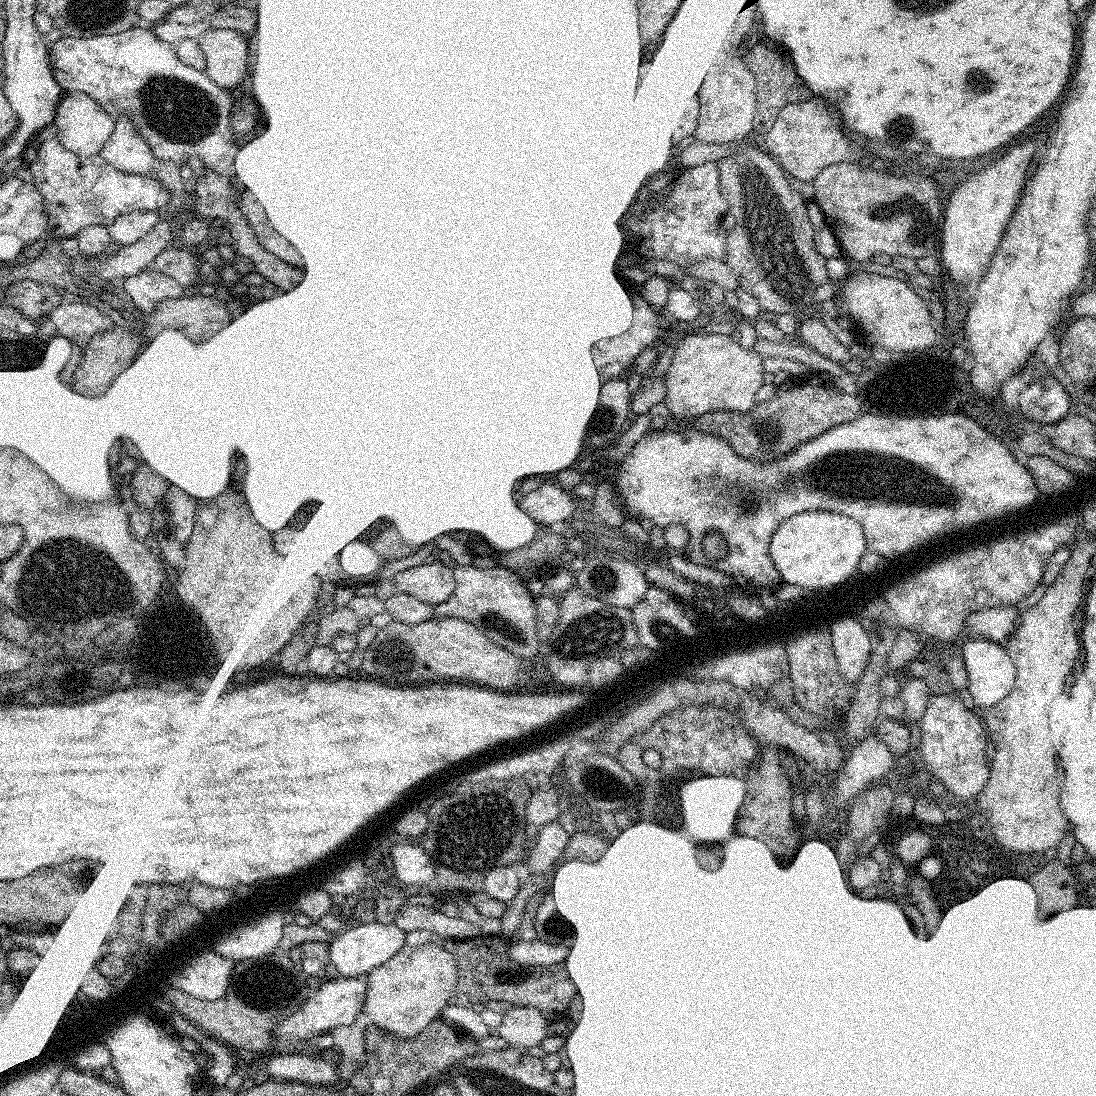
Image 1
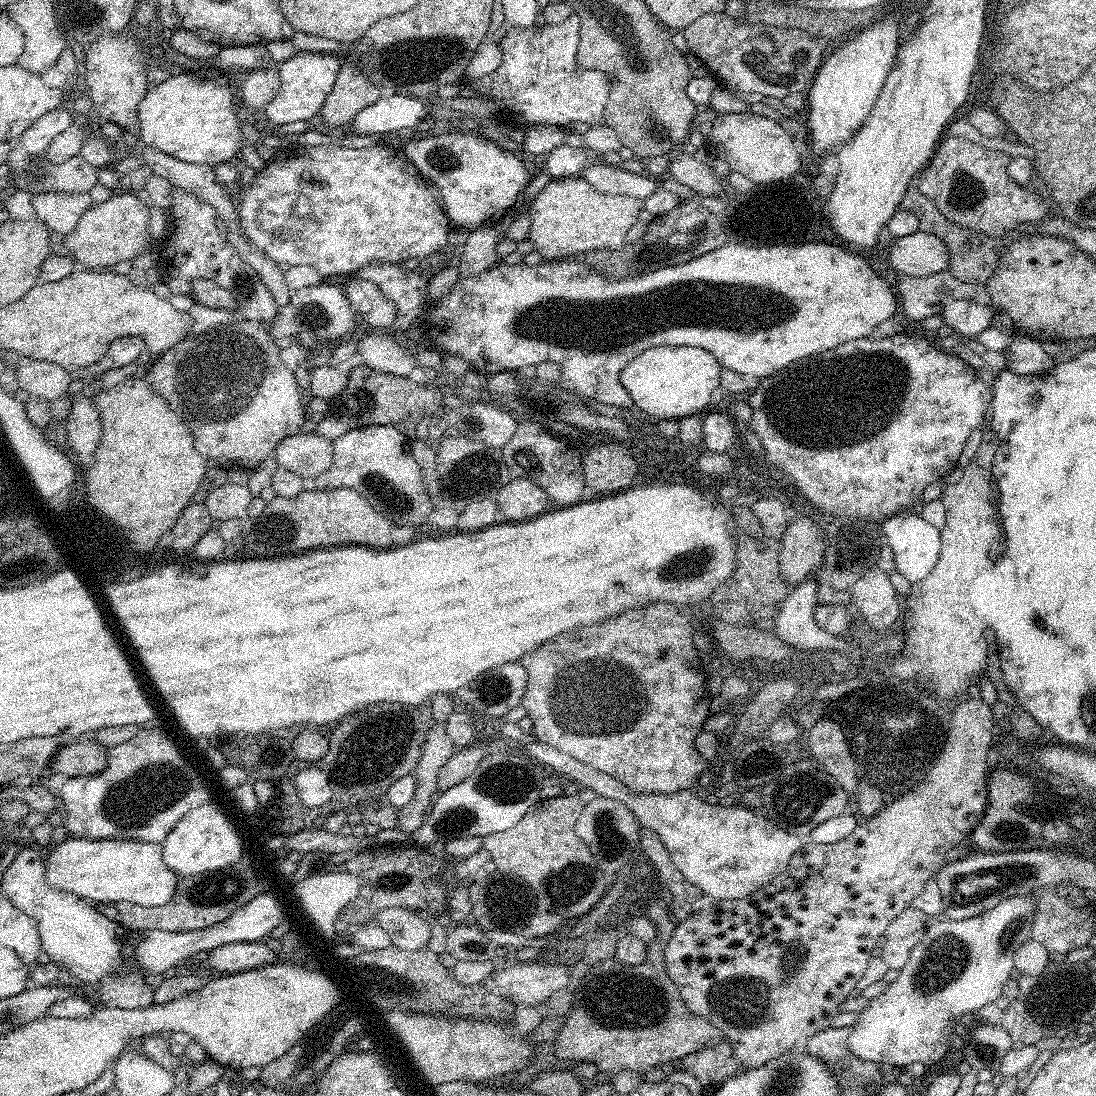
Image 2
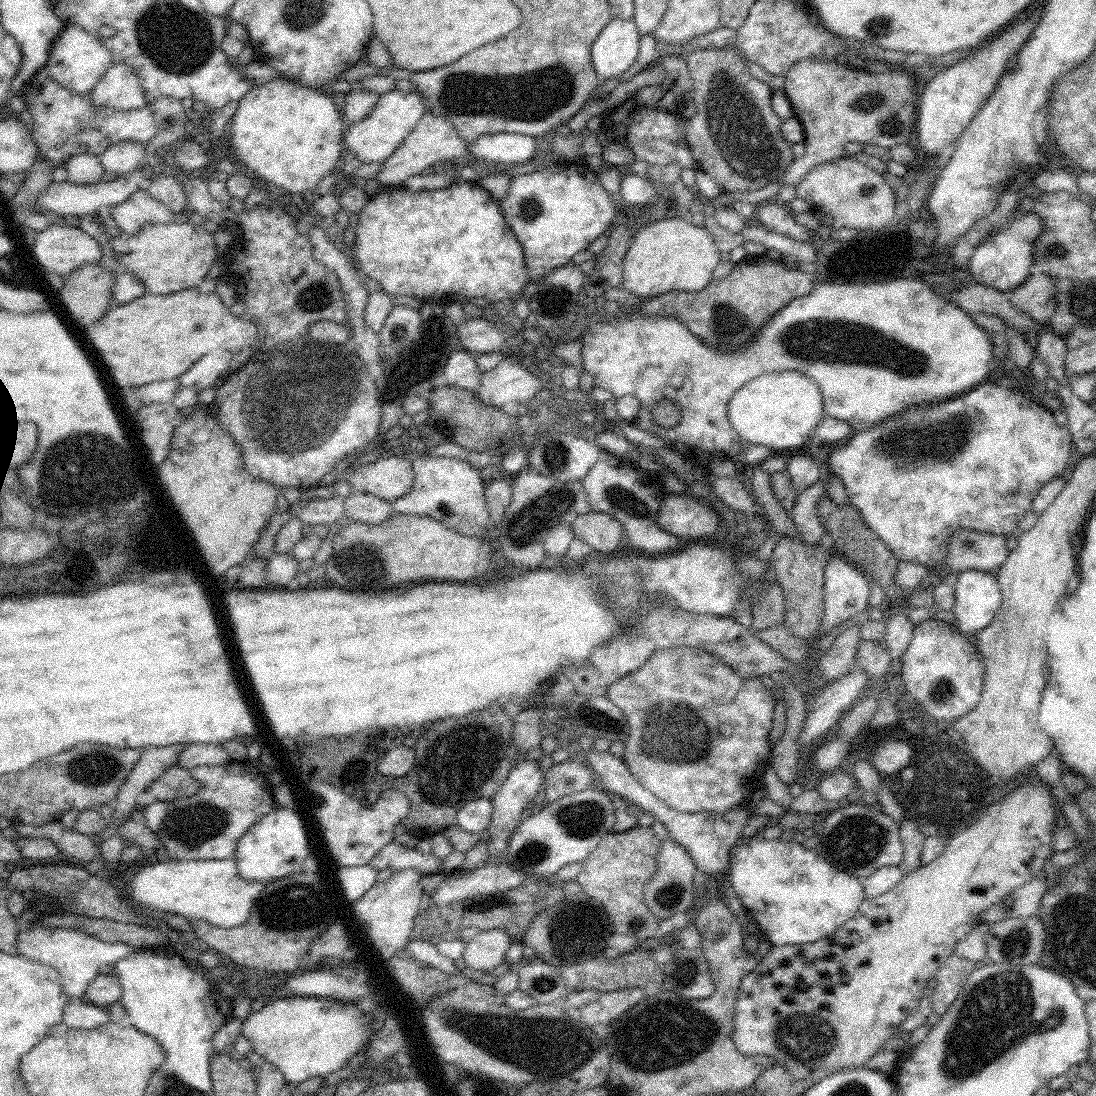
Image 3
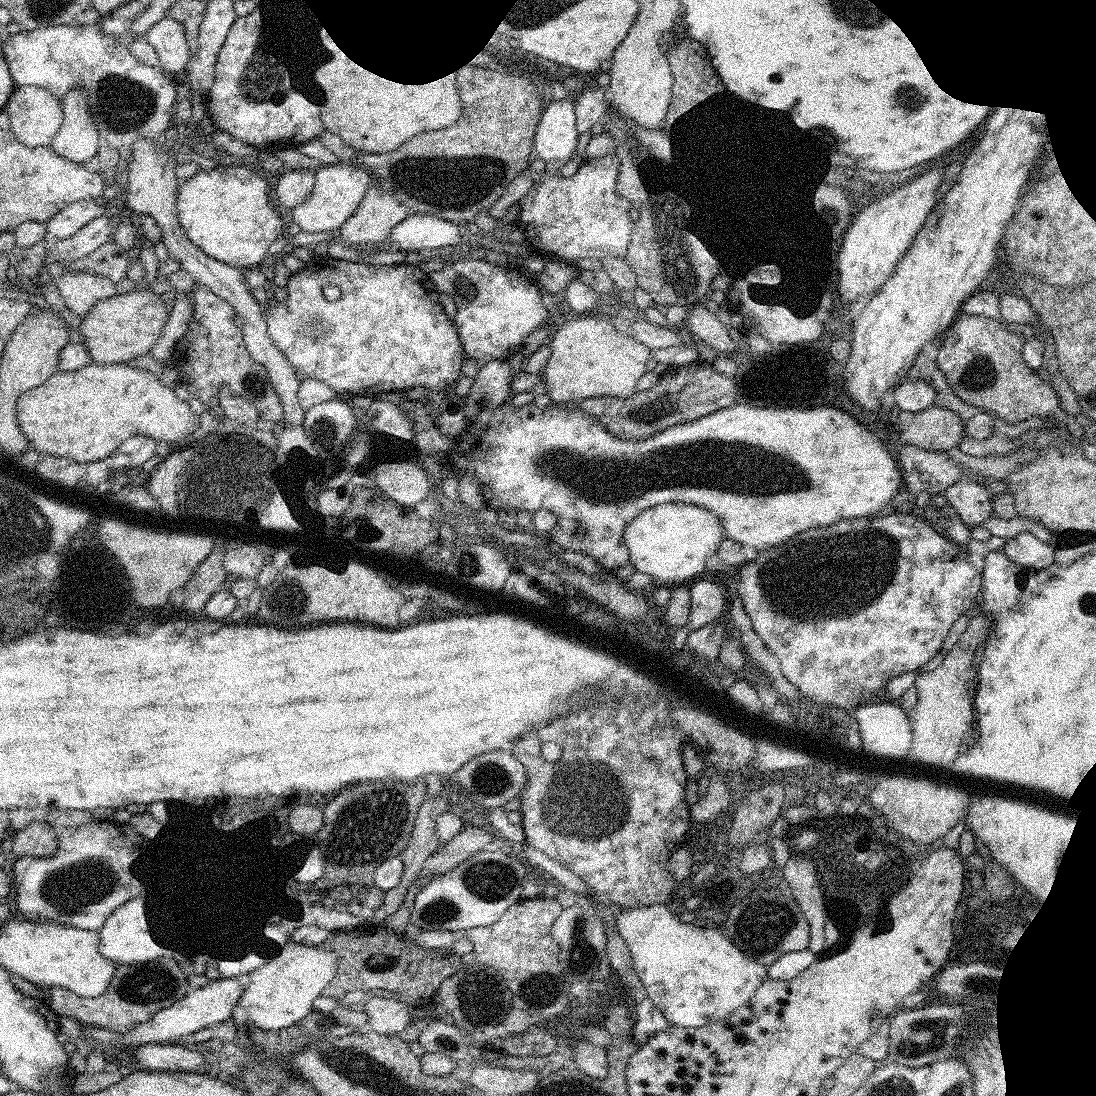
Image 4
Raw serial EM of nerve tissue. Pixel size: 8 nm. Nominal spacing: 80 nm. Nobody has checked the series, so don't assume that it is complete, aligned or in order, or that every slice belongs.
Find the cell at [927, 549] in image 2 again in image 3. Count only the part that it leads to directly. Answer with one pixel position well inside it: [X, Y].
[977, 599]

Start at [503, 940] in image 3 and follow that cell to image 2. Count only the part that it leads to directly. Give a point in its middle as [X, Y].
[406, 930]

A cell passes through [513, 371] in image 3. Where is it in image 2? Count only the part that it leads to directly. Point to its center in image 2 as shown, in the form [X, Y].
[384, 354]

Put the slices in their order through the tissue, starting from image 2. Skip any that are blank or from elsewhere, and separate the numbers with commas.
2, 4, 1, 3

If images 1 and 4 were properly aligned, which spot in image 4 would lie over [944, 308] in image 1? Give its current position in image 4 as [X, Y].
[834, 306]

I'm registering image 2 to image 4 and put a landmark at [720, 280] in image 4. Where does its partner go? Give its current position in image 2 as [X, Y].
[698, 129]

